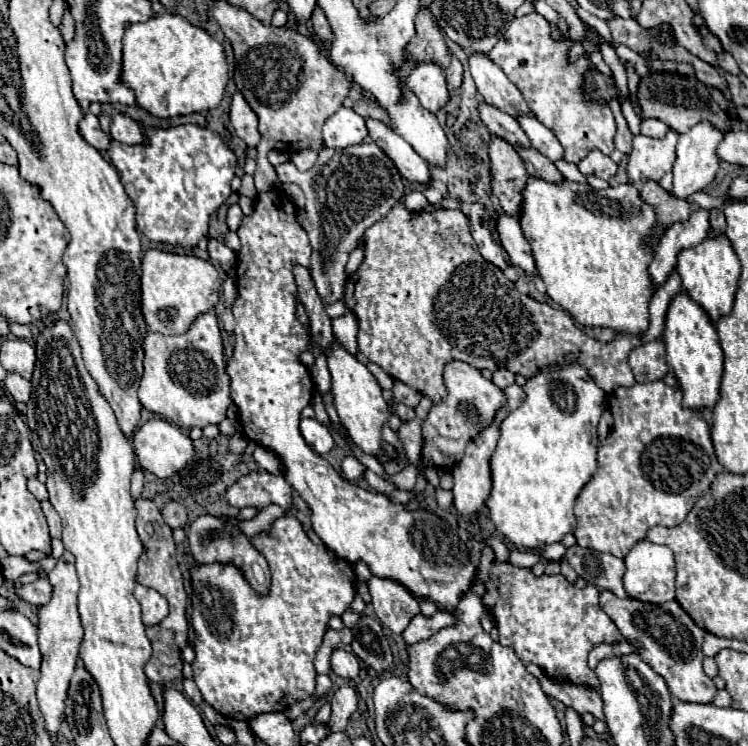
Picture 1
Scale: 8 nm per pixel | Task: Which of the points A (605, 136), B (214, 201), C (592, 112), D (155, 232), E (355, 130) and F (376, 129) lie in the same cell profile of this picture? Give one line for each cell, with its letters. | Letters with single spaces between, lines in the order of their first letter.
A C
B D
E
F

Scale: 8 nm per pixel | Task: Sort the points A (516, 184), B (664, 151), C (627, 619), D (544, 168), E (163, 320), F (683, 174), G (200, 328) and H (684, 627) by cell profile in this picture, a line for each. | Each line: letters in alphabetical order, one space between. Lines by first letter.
A
B
C H
D
E
F
G

